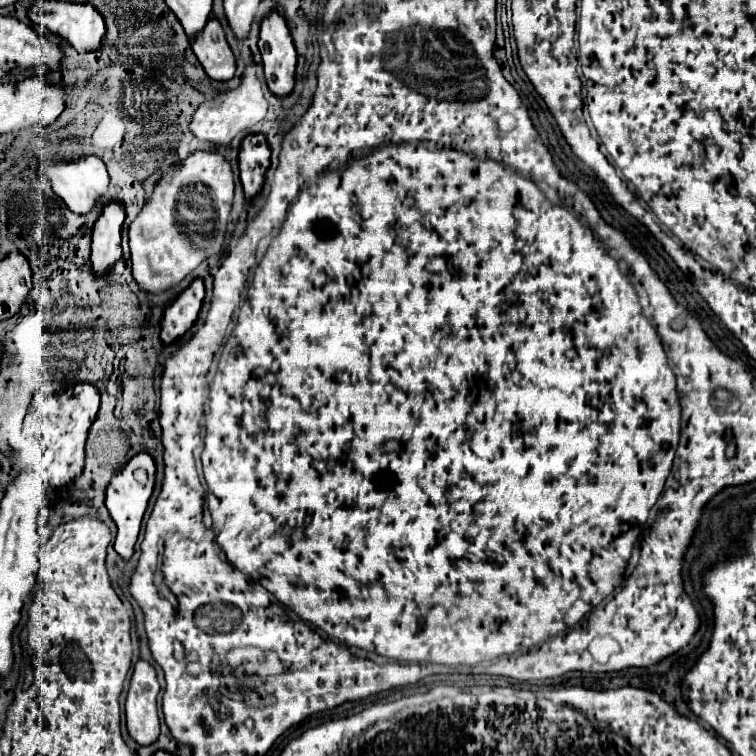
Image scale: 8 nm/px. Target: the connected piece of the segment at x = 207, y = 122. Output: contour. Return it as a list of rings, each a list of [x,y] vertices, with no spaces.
[[[241,83],[237,89],[231,89],[211,101],[201,103],[189,127],[193,135],[201,141],[209,141],[213,145],[229,145],[233,137],[237,137],[241,131],[247,131],[259,121],[263,121],[265,113],[267,113],[267,101],[263,97],[261,83]]]

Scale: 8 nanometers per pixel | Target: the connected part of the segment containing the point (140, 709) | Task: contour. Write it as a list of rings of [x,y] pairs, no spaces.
[[[143,659],[137,661],[131,675],[125,713],[129,735],[139,745],[151,745],[159,737],[159,715],[157,715],[159,689],[161,687],[153,665]]]

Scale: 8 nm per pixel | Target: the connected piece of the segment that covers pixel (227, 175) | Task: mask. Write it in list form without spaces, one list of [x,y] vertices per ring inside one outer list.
[[[197,151],[165,173],[143,211],[129,225],[133,279],[143,293],[165,293],[179,285],[225,243],[233,203],[233,171],[217,153]]]

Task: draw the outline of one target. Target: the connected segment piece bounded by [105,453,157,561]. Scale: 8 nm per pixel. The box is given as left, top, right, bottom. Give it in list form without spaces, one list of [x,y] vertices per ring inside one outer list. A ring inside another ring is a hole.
[[[139,453],[135,455],[121,473],[117,473],[109,487],[107,487],[107,499],[105,499],[105,505],[117,525],[117,537],[115,537],[115,551],[125,559],[129,561],[131,555],[133,555],[133,547],[137,543],[137,537],[139,537],[139,529],[141,529],[141,519],[145,515],[145,509],[147,509],[147,501],[153,493],[153,485],[155,485],[155,461],[151,455],[147,453]]]

